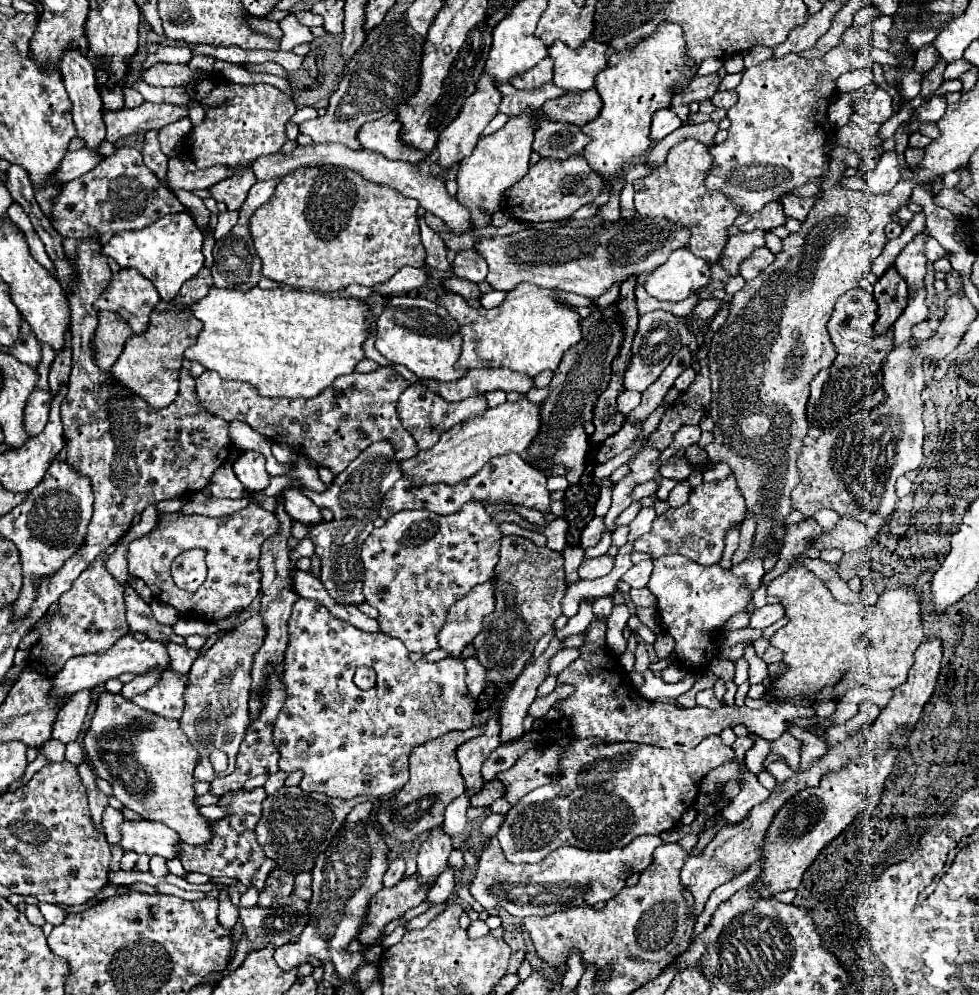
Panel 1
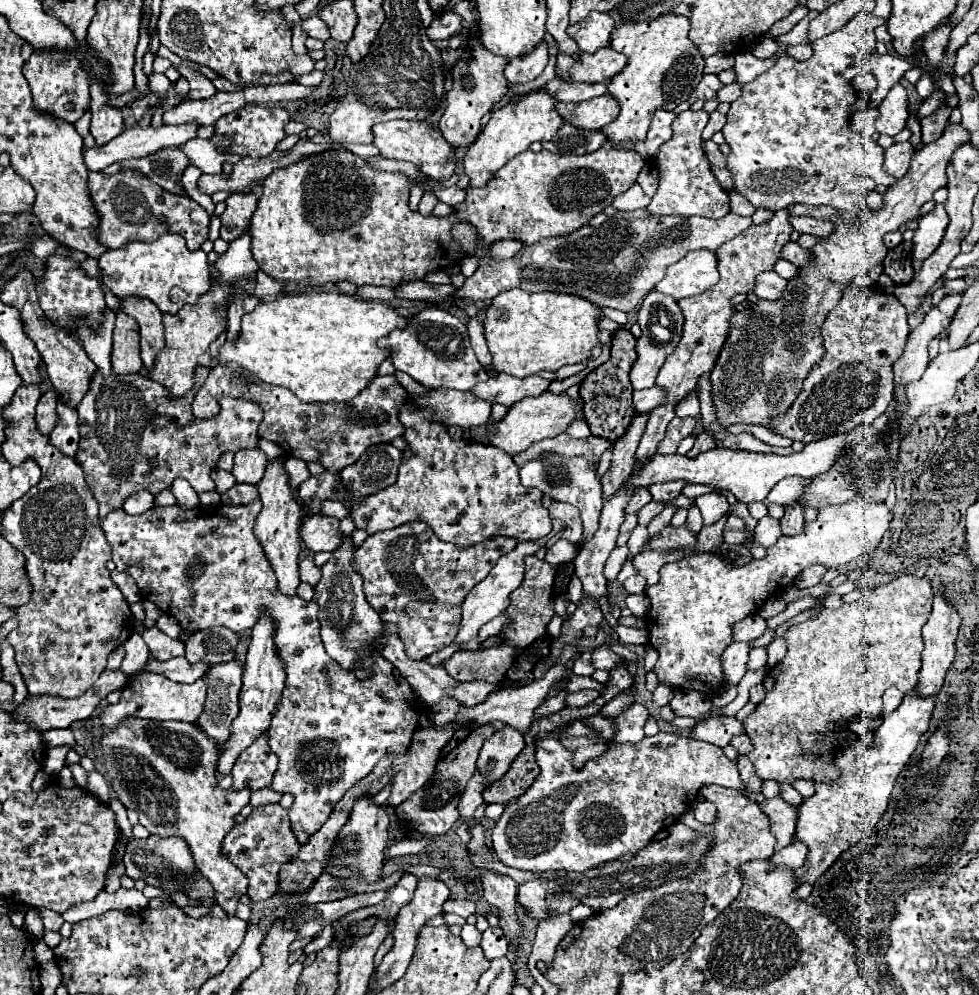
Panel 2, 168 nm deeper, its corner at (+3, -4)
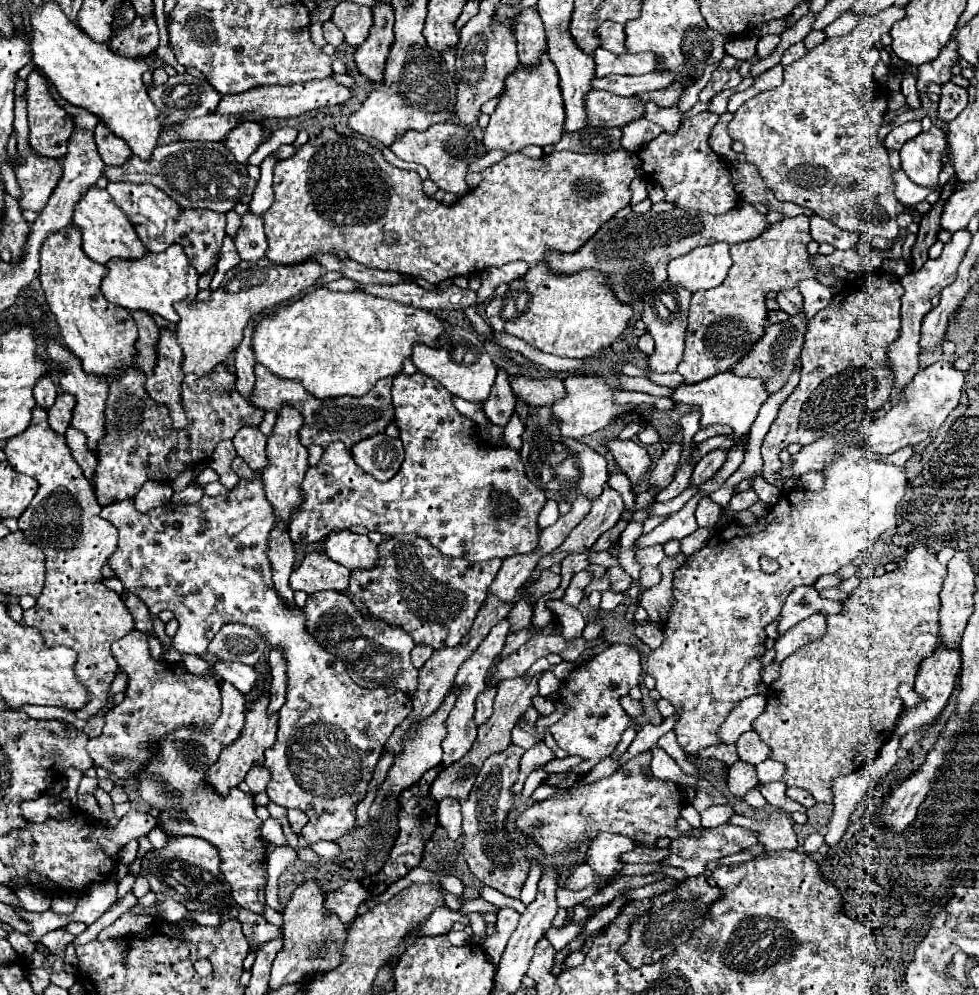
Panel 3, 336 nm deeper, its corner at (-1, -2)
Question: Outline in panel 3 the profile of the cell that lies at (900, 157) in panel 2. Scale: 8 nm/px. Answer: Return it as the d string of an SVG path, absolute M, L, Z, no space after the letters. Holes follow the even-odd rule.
M933 126L929 132L917 134L901 150L901 170L919 186L935 186L941 172L941 152L945 148L945 134Z

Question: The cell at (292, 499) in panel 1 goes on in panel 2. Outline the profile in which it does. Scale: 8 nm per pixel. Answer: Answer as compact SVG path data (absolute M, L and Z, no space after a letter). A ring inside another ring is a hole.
M313 516L303 518L301 538L311 552L333 552L341 546L341 530L339 520L329 516Z

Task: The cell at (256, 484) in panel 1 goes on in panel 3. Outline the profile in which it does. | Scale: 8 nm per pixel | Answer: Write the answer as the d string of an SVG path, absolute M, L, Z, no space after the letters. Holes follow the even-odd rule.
M241 428L235 434L233 444L235 444L237 456L241 456L255 472L263 472L269 466L269 460L265 454L267 438L259 432L259 428Z

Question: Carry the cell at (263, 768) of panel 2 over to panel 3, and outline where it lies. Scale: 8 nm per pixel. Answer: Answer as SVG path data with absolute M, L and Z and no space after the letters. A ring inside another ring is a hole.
M255 762L255 764L251 766L251 770L247 772L247 776L245 776L245 784L249 786L249 790L251 790L253 794L265 792L269 780L271 780L271 772L269 772L269 768L267 768L265 764L261 764L261 762Z

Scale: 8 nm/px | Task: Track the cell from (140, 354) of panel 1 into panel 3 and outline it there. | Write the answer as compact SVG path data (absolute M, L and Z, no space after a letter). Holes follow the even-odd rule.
M265 258L257 262L239 262L235 268L231 268L225 274L223 282L211 294L209 302L197 302L197 300L177 302L175 312L179 314L179 322L175 324L175 334L179 346L183 348L183 364L181 364L183 374L203 376L211 372L219 362L227 358L231 348L235 348L241 342L243 328L247 326L247 320L251 316L279 302L299 296L305 288L315 284L321 272L323 268L315 260L295 266L269 264L269 260Z

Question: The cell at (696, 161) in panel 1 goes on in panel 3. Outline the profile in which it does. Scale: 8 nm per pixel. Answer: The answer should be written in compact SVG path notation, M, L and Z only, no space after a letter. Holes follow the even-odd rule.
M705 110L681 122L677 134L673 136L657 136L645 148L641 148L639 158L643 162L645 178L657 180L665 190L665 202L677 208L693 208L709 214L725 214L729 212L739 196L731 186L729 164L717 156L709 146L709 132L719 120L717 114Z

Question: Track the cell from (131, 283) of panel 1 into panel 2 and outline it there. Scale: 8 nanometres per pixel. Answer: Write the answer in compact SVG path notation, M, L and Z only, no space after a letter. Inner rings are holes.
M127 298L121 300L121 310L129 316L133 316L141 326L141 358L145 364L145 370L153 368L153 362L157 354L163 350L165 334L161 324L161 312L153 302L147 302L143 298Z

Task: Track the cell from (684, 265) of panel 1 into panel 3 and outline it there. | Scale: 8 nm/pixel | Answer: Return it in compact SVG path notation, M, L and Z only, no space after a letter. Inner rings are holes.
M715 242L709 246L695 248L693 252L673 258L667 266L669 282L689 290L691 294L699 290L709 290L719 286L731 266L729 244Z

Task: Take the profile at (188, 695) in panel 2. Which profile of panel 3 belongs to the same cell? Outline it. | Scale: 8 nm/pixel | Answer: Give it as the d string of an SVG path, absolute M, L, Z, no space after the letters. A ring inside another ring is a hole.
M139 630L117 640L111 648L111 654L129 678L125 700L105 712L103 732L101 736L89 740L87 752L95 766L111 770L119 778L129 778L135 776L137 770L141 770L141 766L147 762L147 742L161 740L165 734L183 724L213 724L213 720L217 720L221 714L221 690L213 678L205 680L183 672L179 666L173 668L171 662L153 660L149 656L147 636Z

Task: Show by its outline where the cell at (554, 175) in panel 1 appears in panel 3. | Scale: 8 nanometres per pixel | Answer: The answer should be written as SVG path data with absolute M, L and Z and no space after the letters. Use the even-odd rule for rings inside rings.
M323 130L319 136L311 138L307 144L299 146L297 154L287 158L287 160L279 160L275 166L275 174L273 174L273 190L275 190L275 202L271 204L271 208L263 214L265 220L265 236L269 242L269 248L265 252L265 256L273 262L273 264L281 264L281 266L293 266L293 264L303 264L307 260L313 260L315 254L339 254L345 252L349 256L349 260L359 262L363 266L369 268L379 268L379 270L397 270L415 278L425 278L431 284L439 284L441 280L447 278L455 278L455 276L469 276L469 274L479 274L481 270L489 268L489 266L503 266L511 260L525 260L527 264L535 266L539 262L545 260L545 250L553 248L553 250L561 250L561 252L575 252L577 248L581 248L581 244L585 244L585 240L589 240L589 236L593 236L593 232L597 232L597 228L607 222L617 210L629 206L631 200L631 190L629 184L641 176L641 158L637 152L629 152L625 148L619 148L611 154L577 154L577 152L551 152L543 158L529 158L521 152L517 154L509 154L505 156L501 162L485 168L483 174L483 182L467 192L465 196L461 196L455 204L445 206L441 202L435 202L433 198L423 194L423 180L419 178L417 172L413 170L399 170L395 166L391 166L389 162L385 162L385 158L381 156L381 152L371 146L369 142L365 142L363 138L353 138L353 136L339 136L333 130Z

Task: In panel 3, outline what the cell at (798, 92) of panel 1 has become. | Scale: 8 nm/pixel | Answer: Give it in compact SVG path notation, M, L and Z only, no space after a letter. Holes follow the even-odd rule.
M889 6L875 16L861 18L849 34L825 38L825 42L809 50L807 56L783 70L781 86L759 92L735 112L735 118L727 124L727 132L733 140L739 140L745 146L743 154L747 162L757 168L757 174L765 180L777 200L811 208L817 216L857 234L883 238L895 238L899 234L895 216L901 212L901 206L893 194L893 170L889 166L887 148L883 148L877 140L879 124L887 112L885 100L889 94L873 82L873 72L863 62L861 54L867 46L875 46L879 36L889 32L903 16L905 8Z

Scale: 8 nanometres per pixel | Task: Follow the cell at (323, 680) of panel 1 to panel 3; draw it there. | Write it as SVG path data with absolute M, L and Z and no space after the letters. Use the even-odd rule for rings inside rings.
M257 476L255 480L239 480L239 484L229 490L225 496L217 496L217 498L209 498L203 496L201 502L197 504L175 504L175 502L167 502L159 508L153 508L149 512L137 512L133 508L133 500L123 500L117 504L109 504L101 510L101 516L105 520L109 520L113 526L117 526L119 530L119 550L109 558L109 566L115 570L115 576L123 580L123 586L137 594L145 606L149 608L149 612L159 614L161 610L171 610L175 614L175 618L179 620L179 632L173 638L173 648L177 652L187 652L187 654L203 654L211 636L215 636L215 632L221 628L221 624L227 622L239 622L239 624L247 624L251 628L255 628L265 642L271 644L271 648L283 652L285 662L287 662L287 694L285 694L285 704L279 710L279 730L277 730L277 740L273 744L273 748L265 750L265 764L271 768L271 782L267 786L267 796L271 798L271 802L285 806L285 808L299 808L309 816L309 822L303 826L301 836L307 840L307 844L315 844L321 840L337 840L343 834L347 834L347 830L351 830L355 826L355 806L357 802L361 802L365 798L367 786L371 782L373 776L373 768L377 764L377 760L381 758L381 748L385 744L385 740L389 740L391 732L395 730L395 726L399 726L411 712L411 696L395 690L395 688L377 688L377 690L369 690L369 688L361 688L357 686L345 672L343 664L329 652L325 652L325 648L321 648L321 644L317 644L317 640L307 632L307 624L305 624L305 612L303 608L299 608L297 604L287 604L275 590L273 586L273 572L271 572L271 562L267 556L267 548L269 548L269 532L273 528L273 512L269 512L269 502L265 500L265 490L261 488L261 478Z

